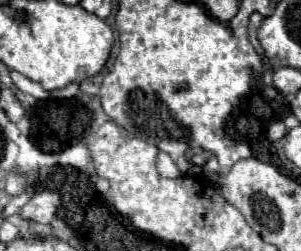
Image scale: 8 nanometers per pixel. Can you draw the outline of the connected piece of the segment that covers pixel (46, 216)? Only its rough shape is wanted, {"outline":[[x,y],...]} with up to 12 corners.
{"outline":[[41,190],[21,216],[49,224],[59,208],[59,192]]}

